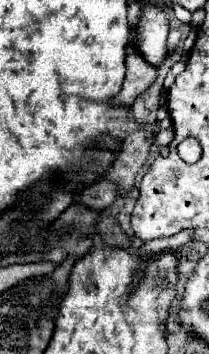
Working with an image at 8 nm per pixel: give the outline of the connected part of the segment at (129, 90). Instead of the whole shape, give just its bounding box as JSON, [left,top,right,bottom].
[119,44,157,106]

